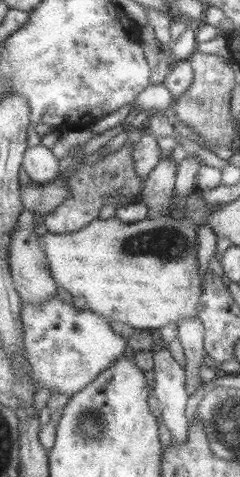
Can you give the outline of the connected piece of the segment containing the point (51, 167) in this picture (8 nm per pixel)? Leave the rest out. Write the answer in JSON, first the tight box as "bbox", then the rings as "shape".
{"bbox":[23,144,63,183],"shape":[[[38,144],[28,147],[23,168],[27,170],[32,181],[49,183],[59,176],[62,164],[63,161],[54,156],[50,148]]]}

